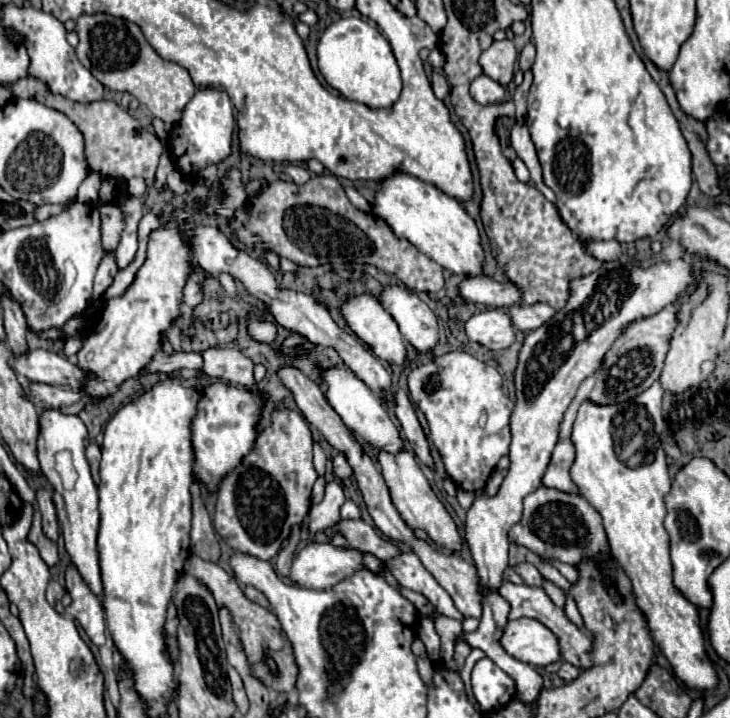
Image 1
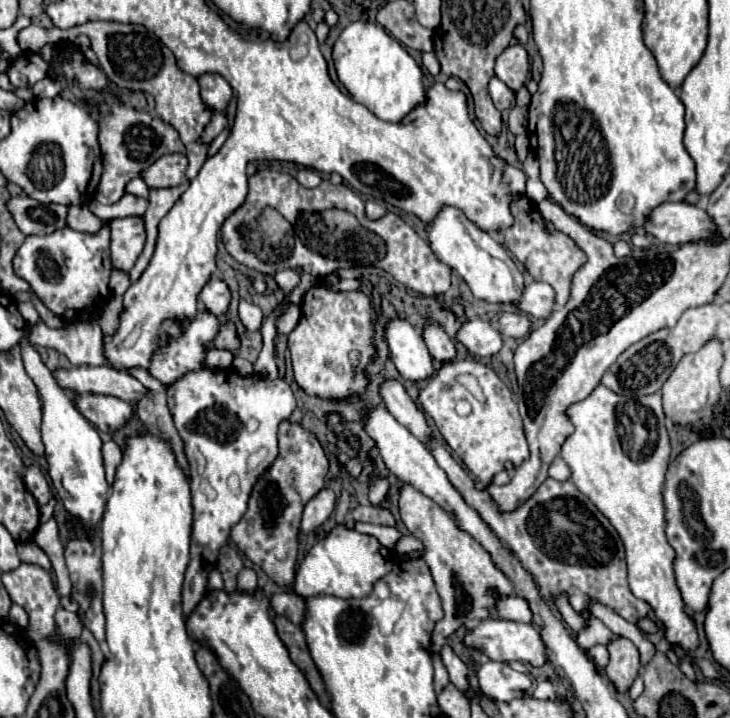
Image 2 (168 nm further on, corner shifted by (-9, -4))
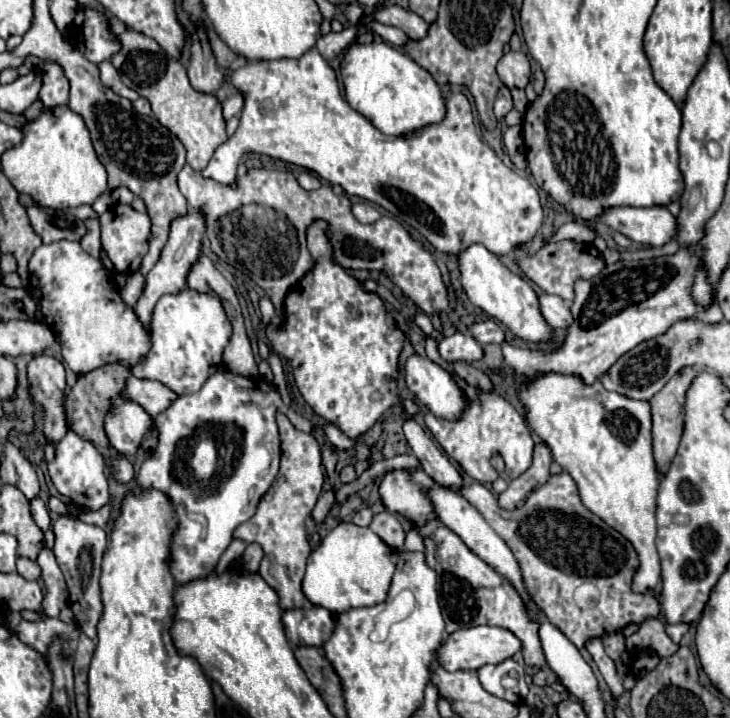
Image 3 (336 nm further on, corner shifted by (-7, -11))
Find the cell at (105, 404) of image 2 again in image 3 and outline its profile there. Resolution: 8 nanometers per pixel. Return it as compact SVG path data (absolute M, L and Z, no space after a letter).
M122 401L106 417L106 435L112 447L124 457L136 455L150 429L152 417L134 401Z

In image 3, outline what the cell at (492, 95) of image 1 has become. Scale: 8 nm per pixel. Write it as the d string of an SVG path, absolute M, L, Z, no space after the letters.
M502 87L502 89L498 91L496 103L494 103L494 113L496 113L496 117L498 117L498 119L504 119L504 115L506 115L508 111L512 111L512 109L514 109L512 95L510 95L508 87Z

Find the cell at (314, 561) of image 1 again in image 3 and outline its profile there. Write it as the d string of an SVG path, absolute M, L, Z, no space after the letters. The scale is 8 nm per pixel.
M342 521L322 539L320 547L312 551L302 589L314 605L338 615L354 607L378 605L388 597L396 561L396 551L388 547L370 527L358 527L352 521Z

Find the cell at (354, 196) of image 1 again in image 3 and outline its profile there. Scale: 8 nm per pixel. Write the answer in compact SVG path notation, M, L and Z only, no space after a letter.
M354 203L352 205L352 215L360 223L374 223L374 221L380 219L380 213L370 203Z

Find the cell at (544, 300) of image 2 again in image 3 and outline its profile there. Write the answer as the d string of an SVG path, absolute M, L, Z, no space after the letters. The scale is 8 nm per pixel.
M546 293L546 295L540 295L540 309L542 309L542 315L546 317L546 321L554 327L554 337L558 335L556 331L560 331L560 335L565 339L565 329L568 329L574 321L568 303L558 295L548 295Z

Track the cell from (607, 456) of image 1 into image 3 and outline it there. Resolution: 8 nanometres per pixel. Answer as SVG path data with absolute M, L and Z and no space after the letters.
M538 373L532 379L526 375L514 375L514 385L520 393L520 401L526 409L526 421L532 431L550 447L556 463L568 471L578 483L582 503L598 515L604 523L620 531L638 551L640 567L634 575L632 589L642 593L646 589L656 589L660 581L660 559L656 551L656 493L660 477L656 473L656 463L652 457L652 417L650 403L624 397L620 393L606 391L596 379L592 385L586 385L576 375L562 373Z

